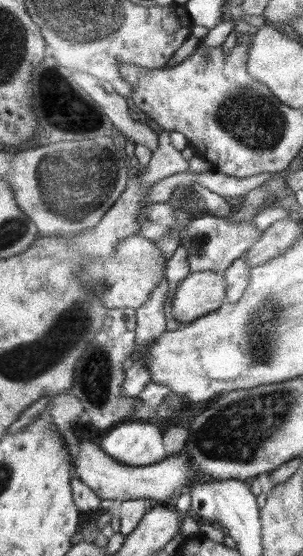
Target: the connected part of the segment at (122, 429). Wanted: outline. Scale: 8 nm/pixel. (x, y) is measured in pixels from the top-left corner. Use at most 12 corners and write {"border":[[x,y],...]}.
{"border":[[127,420],[100,446],[122,464],[166,457],[160,429]]}

